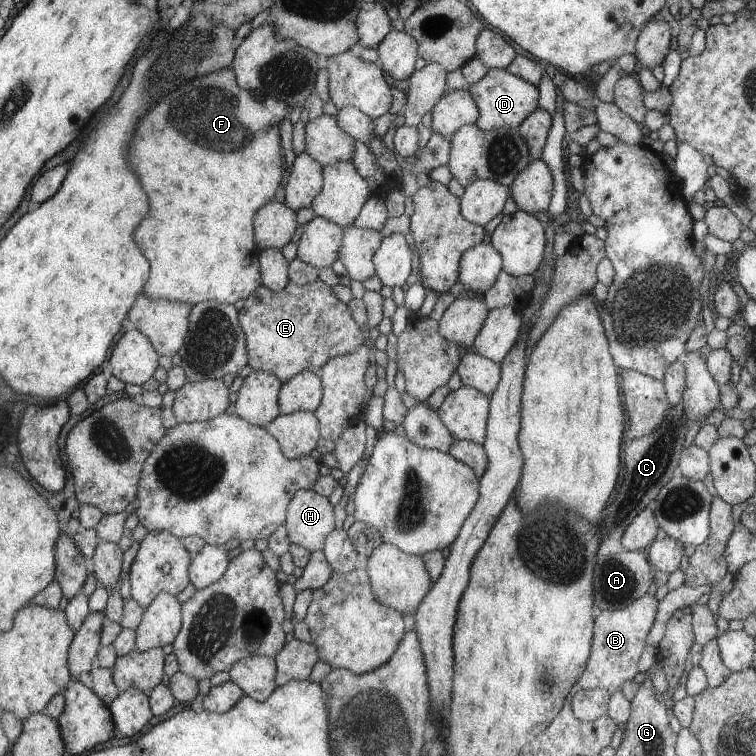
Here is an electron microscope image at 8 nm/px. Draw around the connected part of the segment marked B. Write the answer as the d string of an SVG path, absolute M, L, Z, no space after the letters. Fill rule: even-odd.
M644 594L624 609L606 610L597 614L595 621L595 639L591 646L591 657L584 670L583 677L576 682L572 692L580 689L606 689L611 694L621 690L621 685L627 680L633 680L638 672L638 658L644 652L646 634L657 616L659 601L655 596Z

